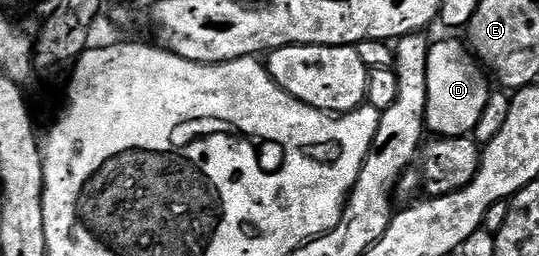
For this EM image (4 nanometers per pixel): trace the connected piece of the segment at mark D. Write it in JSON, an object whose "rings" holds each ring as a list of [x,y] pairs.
{"rings":[[[434,41],[428,55],[428,107],[426,108],[426,127],[431,134],[439,137],[465,137],[473,134],[476,123],[480,123],[480,111],[488,103],[492,86],[486,82],[483,66],[476,60],[473,52],[458,41]]]}

